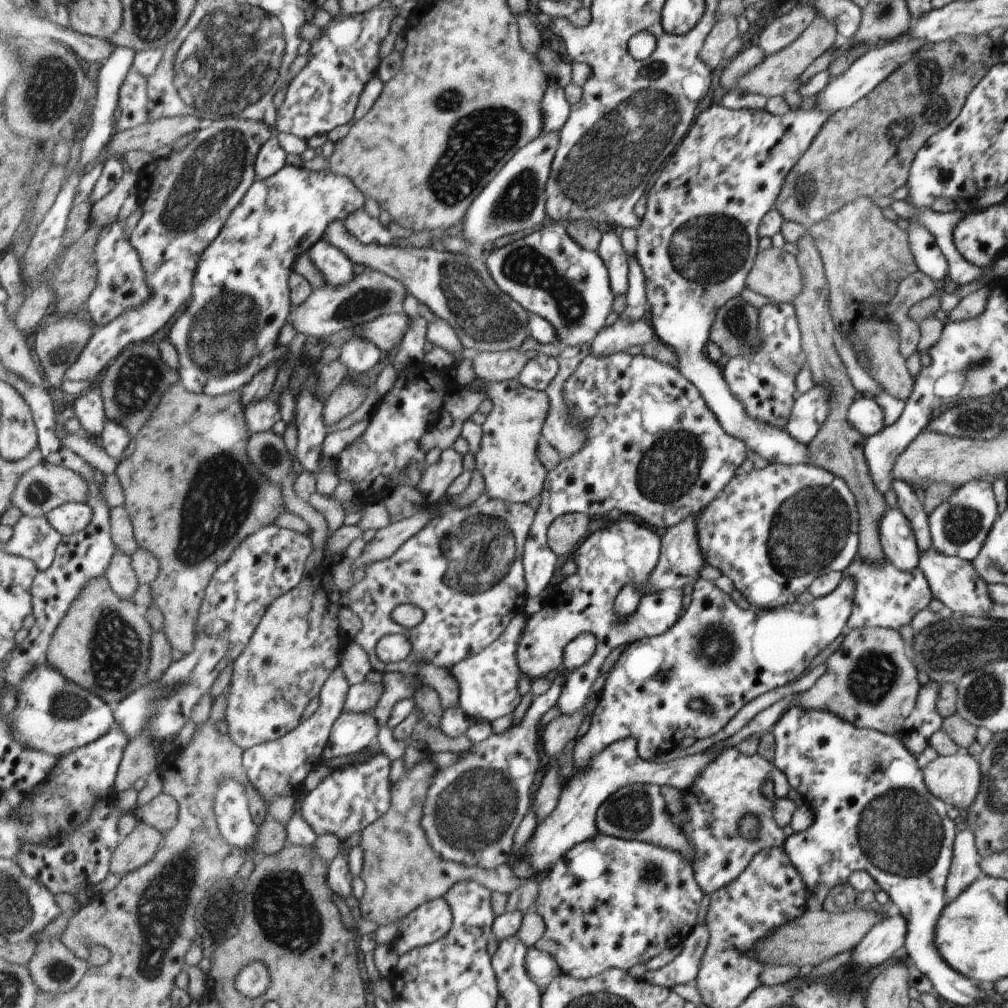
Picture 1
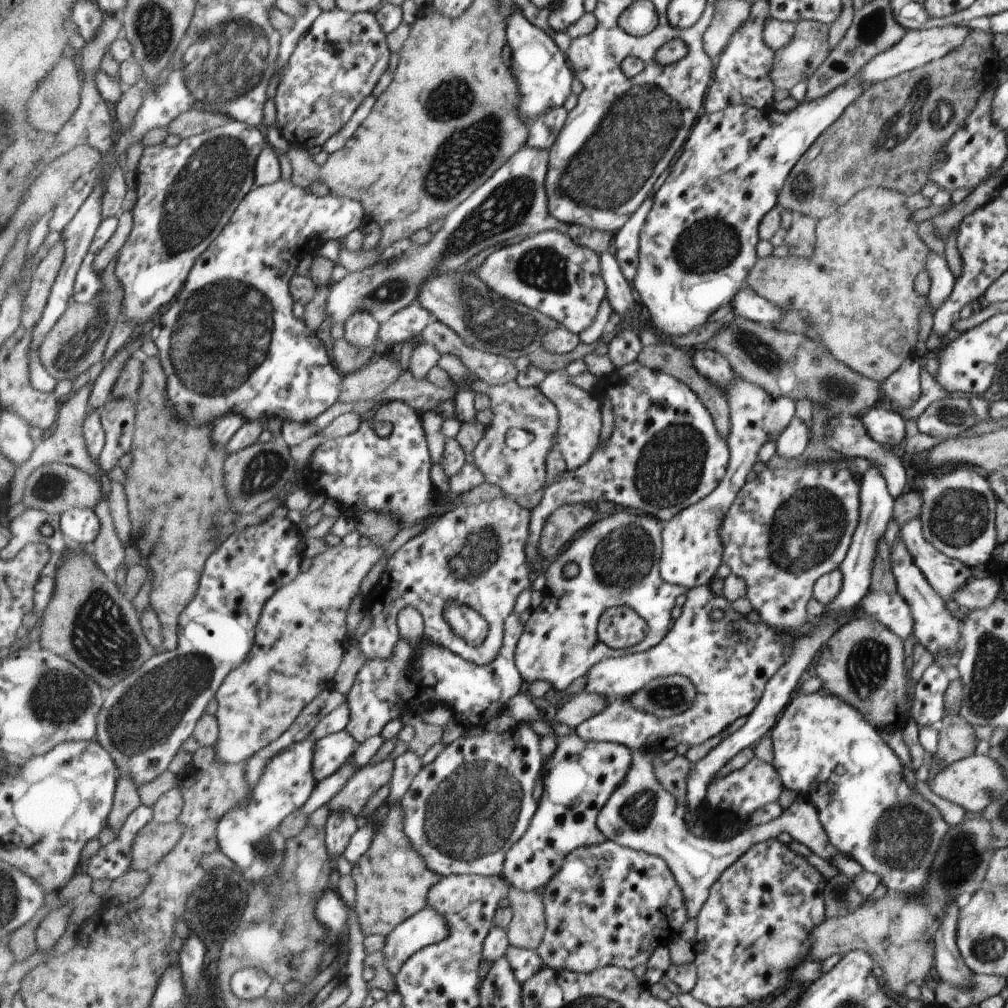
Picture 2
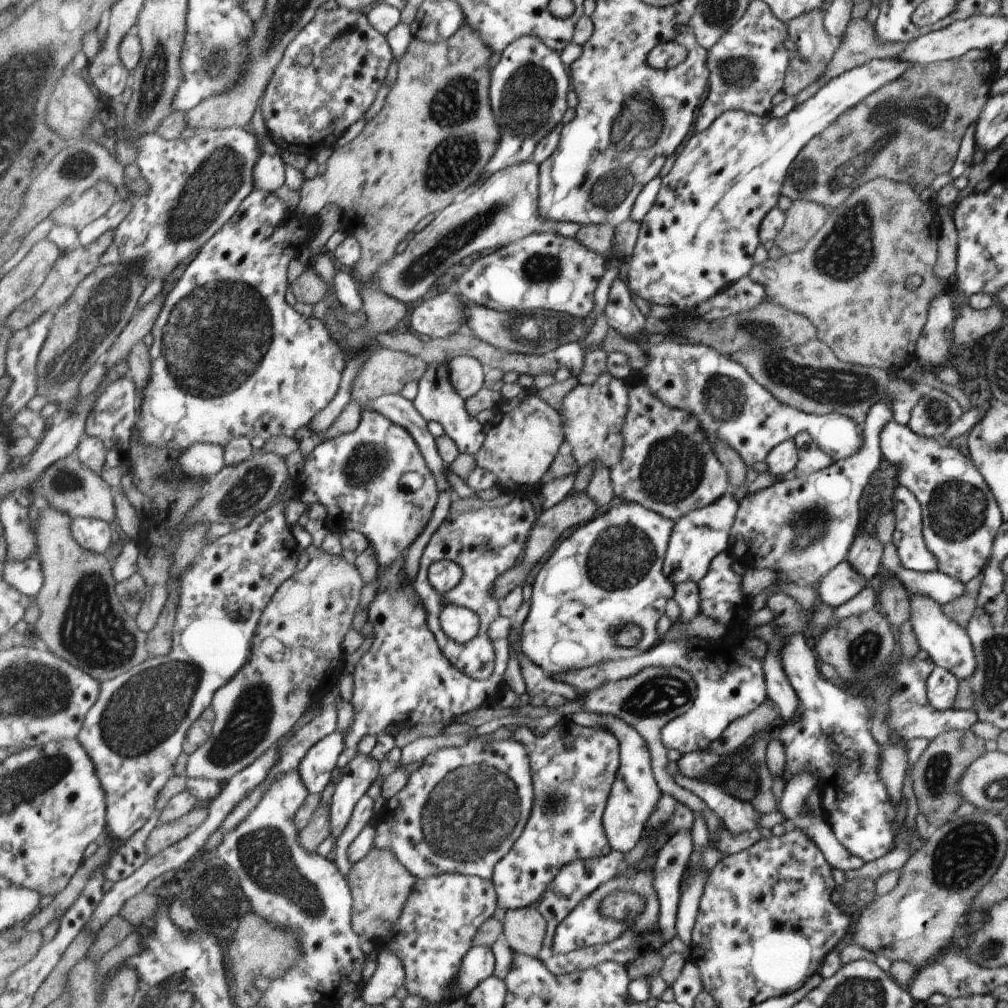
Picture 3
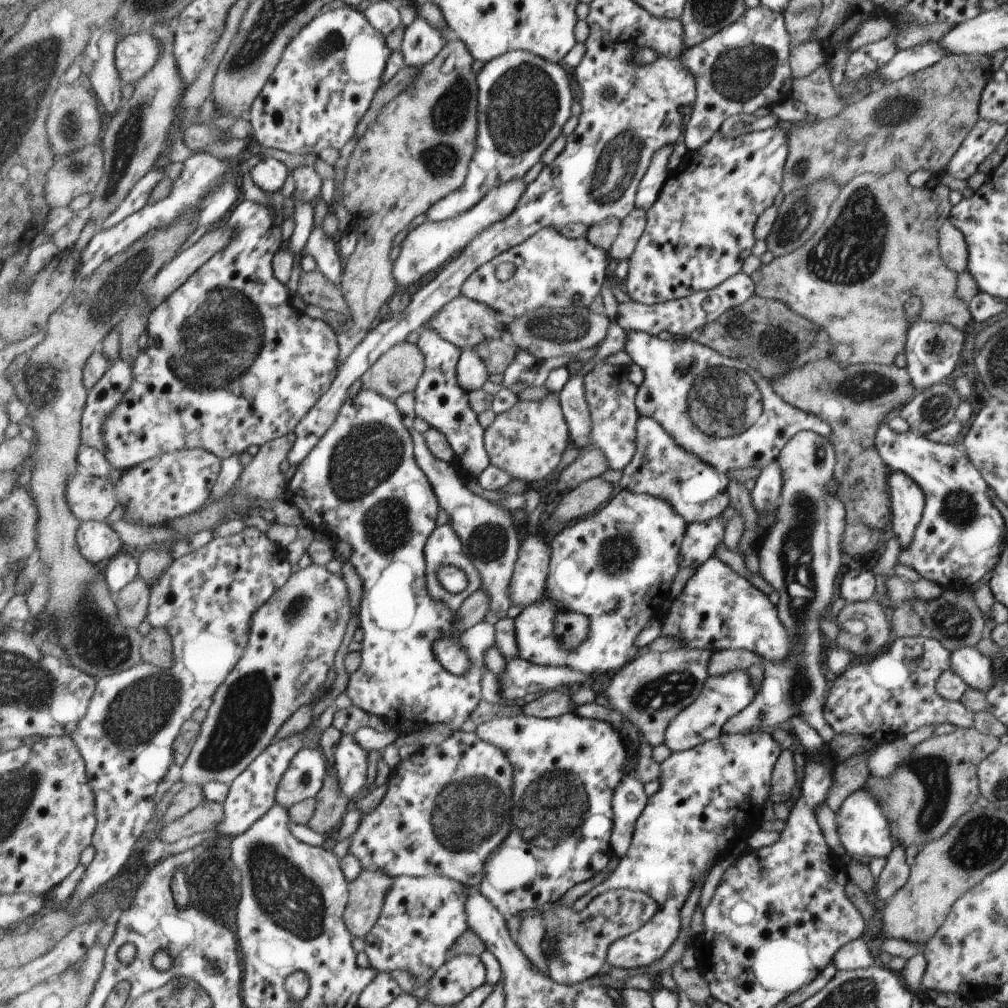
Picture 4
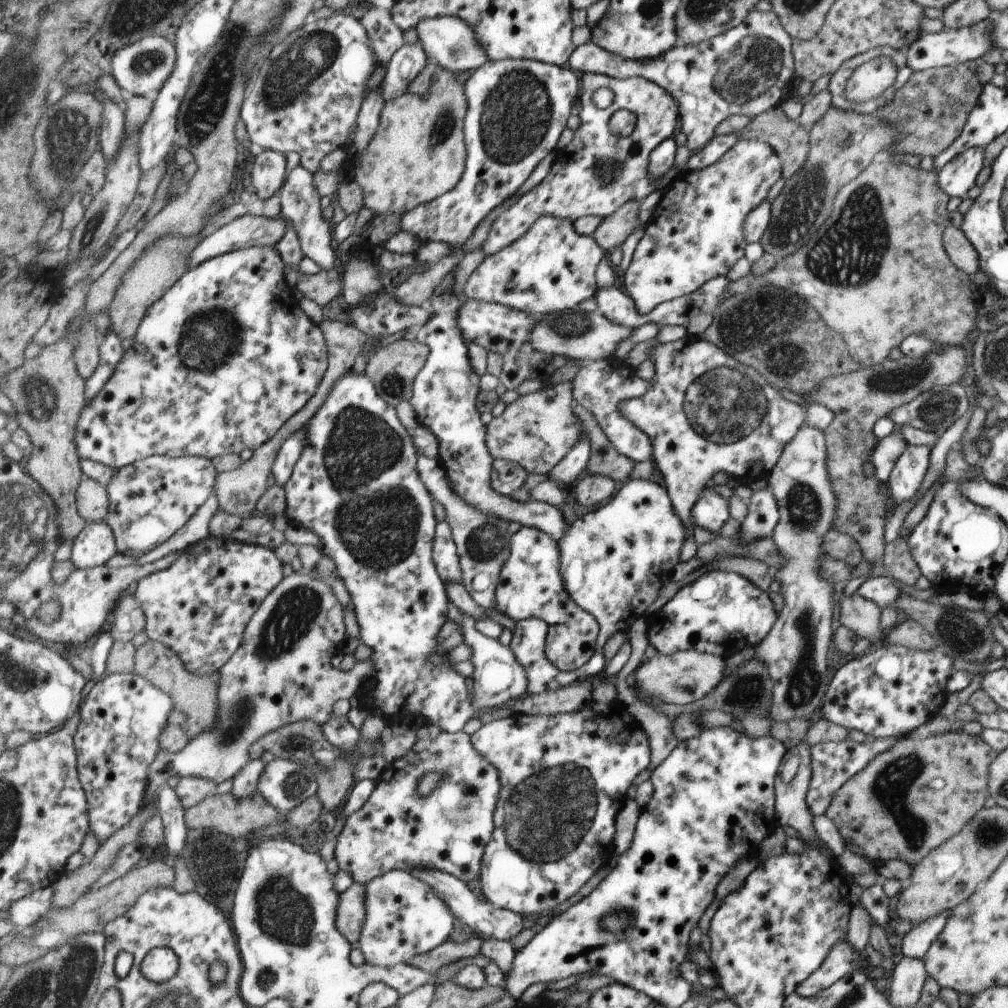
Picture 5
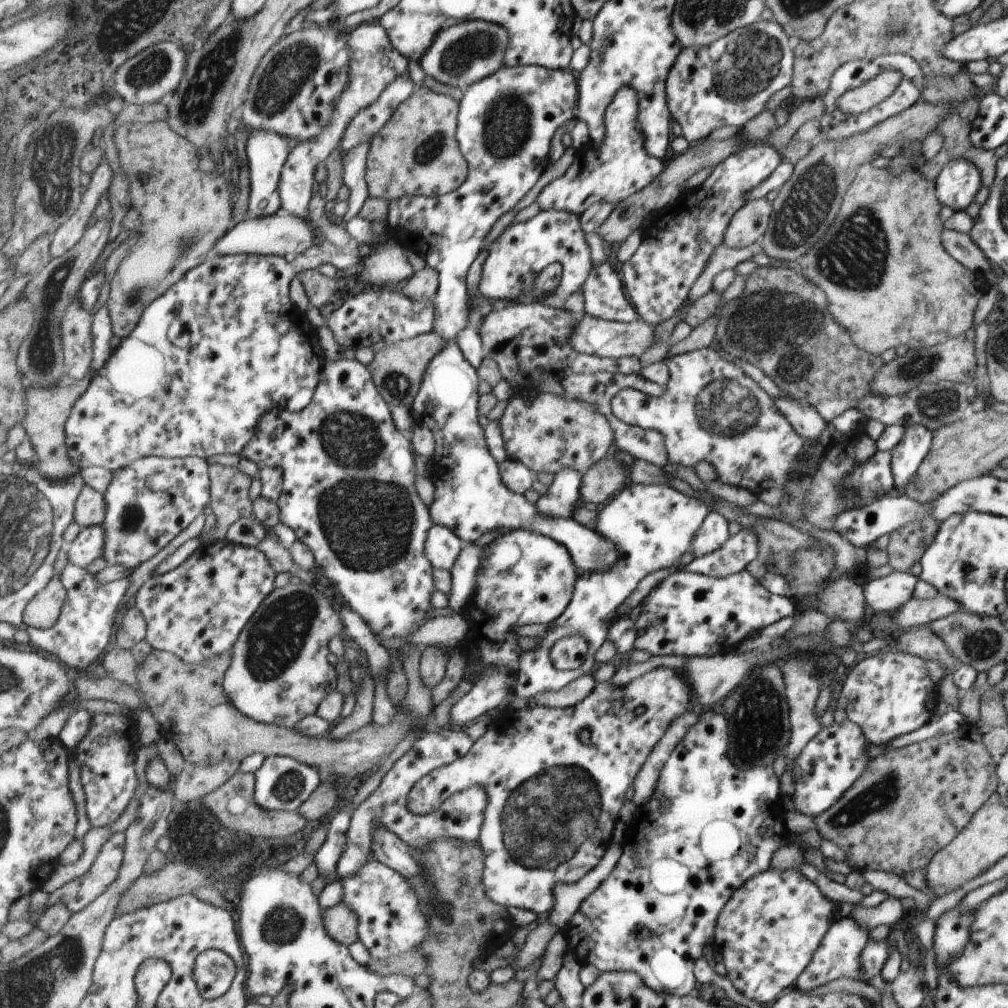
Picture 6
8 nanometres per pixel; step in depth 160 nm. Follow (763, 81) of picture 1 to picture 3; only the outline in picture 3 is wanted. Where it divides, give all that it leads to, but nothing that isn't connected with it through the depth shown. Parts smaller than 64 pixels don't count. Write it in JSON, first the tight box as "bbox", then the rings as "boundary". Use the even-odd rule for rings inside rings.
{"bbox":[783,10,837,96],"boundary":[[[813,10],[807,14],[801,14],[787,22],[788,38],[795,44],[794,53],[791,56],[791,63],[786,72],[786,81],[783,92],[786,96],[796,96],[803,88],[810,87],[819,79],[819,76],[826,72],[827,64],[834,57],[834,51],[837,47],[833,38],[826,32],[826,28],[822,22],[823,12],[820,10]]]}

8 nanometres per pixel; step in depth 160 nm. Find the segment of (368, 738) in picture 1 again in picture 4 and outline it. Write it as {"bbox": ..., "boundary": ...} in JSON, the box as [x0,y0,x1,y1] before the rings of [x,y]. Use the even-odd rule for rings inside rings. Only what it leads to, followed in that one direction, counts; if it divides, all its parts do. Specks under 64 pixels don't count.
{"bbox":[276,746,330,809],"boundary":[[[321,746],[299,751],[279,783],[276,802],[290,809],[304,800],[315,799],[325,784],[330,760]]]}

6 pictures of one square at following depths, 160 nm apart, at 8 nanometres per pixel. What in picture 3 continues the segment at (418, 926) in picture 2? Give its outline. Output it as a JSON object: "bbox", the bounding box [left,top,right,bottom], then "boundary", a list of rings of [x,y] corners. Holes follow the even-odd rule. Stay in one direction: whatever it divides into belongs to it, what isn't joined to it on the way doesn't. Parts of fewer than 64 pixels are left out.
{"bbox":[361,948,406,1005],"boundary":[[[387,948],[377,953],[377,966],[361,992],[365,1004],[384,1005],[406,983],[402,960]]]}

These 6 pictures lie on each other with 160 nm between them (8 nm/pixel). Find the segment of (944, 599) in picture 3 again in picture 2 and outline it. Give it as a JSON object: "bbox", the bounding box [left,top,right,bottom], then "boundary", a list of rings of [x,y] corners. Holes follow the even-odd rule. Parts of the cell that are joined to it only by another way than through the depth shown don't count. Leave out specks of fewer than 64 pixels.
{"bbox":[950,576,1001,610],"boundary":[[[987,576],[984,579],[971,579],[962,590],[957,590],[950,598],[963,610],[982,609],[989,606],[1001,591],[1001,584]]]}

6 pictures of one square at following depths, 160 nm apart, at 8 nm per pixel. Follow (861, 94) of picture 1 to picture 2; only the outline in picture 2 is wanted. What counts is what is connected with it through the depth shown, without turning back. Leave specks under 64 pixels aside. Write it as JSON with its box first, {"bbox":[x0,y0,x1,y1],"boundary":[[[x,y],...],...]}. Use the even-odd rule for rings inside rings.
{"bbox":[855,24,973,86],"boundary":[[[959,24],[905,31],[897,44],[894,44],[891,48],[888,48],[882,53],[876,54],[873,59],[869,60],[866,65],[860,68],[855,77],[857,77],[864,86],[869,86],[873,83],[897,76],[902,72],[910,71],[911,69],[923,66],[928,62],[945,56],[949,51],[963,44],[972,32],[973,30],[969,30],[967,27],[960,26]]]}

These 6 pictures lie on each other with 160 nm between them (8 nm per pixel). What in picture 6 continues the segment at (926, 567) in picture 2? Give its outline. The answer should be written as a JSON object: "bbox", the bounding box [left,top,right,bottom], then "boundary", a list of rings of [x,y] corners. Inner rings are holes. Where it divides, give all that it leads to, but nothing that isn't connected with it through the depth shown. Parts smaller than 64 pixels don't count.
{"bbox":[889,425,933,491],"boundary":[[[905,425],[902,437],[889,451],[890,469],[894,477],[894,486],[899,491],[907,486],[923,458],[929,454],[933,434],[921,425]]]}

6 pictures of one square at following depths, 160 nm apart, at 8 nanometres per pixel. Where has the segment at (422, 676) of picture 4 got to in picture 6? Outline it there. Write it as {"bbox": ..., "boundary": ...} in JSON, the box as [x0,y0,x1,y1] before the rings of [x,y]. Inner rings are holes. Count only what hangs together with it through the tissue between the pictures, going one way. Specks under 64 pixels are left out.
{"bbox":[241,355,437,638],"boundary":[[[351,355],[343,356],[339,360],[328,360],[321,374],[321,382],[315,391],[314,399],[309,407],[299,412],[274,408],[270,414],[259,419],[257,432],[254,439],[242,450],[241,456],[251,459],[259,465],[260,470],[267,467],[282,468],[283,494],[276,502],[280,510],[279,521],[290,527],[296,535],[296,540],[304,542],[315,555],[315,566],[321,569],[332,585],[338,590],[350,608],[365,618],[373,633],[385,638],[407,636],[415,632],[419,626],[424,625],[429,619],[426,614],[432,609],[431,594],[437,590],[434,581],[435,568],[430,558],[426,555],[426,542],[430,535],[431,527],[435,524],[429,506],[423,504],[417,486],[415,486],[415,448],[409,441],[408,435],[402,433],[395,424],[390,404],[383,398],[374,381],[368,366],[365,366]]]}

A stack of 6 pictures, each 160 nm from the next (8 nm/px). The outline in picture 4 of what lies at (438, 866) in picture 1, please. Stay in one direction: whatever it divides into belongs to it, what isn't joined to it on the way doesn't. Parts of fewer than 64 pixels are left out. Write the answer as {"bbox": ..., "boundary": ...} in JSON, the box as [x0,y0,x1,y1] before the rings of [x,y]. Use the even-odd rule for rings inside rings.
{"bbox":[345,870,550,977],"boundary":[[[364,870],[350,883],[350,902],[345,920],[353,937],[364,939],[370,934],[382,914],[386,896],[390,894],[394,878],[389,873]],[[541,912],[523,915],[523,922],[521,922],[521,928],[517,936],[517,944],[532,964],[550,977],[549,958],[542,950],[542,942],[545,941],[545,936],[546,925]]]}

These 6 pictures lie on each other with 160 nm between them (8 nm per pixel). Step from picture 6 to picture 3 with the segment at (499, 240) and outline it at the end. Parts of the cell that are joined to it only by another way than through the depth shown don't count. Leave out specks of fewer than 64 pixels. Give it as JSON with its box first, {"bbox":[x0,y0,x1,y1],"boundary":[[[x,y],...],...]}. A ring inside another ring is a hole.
{"bbox":[457,233,608,319],"boundary":[[[537,233],[475,261],[457,282],[461,297],[497,311],[555,311],[587,319],[595,309],[595,294],[608,269],[607,259],[576,238]]]}

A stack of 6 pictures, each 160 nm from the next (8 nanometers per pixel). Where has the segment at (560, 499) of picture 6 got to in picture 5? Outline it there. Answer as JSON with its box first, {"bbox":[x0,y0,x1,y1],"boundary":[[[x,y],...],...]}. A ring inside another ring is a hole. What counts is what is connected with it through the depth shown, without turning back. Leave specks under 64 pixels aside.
{"bbox":[549,432,592,485],"boundary":[[[587,432],[577,447],[570,452],[549,474],[551,480],[563,485],[573,484],[585,470],[592,455],[592,443]]]}

